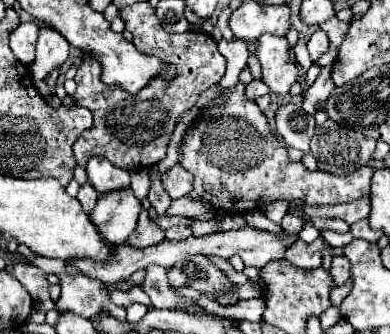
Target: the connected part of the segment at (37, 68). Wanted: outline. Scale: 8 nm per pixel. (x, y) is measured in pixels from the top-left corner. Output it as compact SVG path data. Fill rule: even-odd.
M41 29L37 41L37 57L29 67L33 81L37 83L45 79L51 71L59 69L67 61L67 57L69 57L67 39L61 33L55 33L53 29Z

